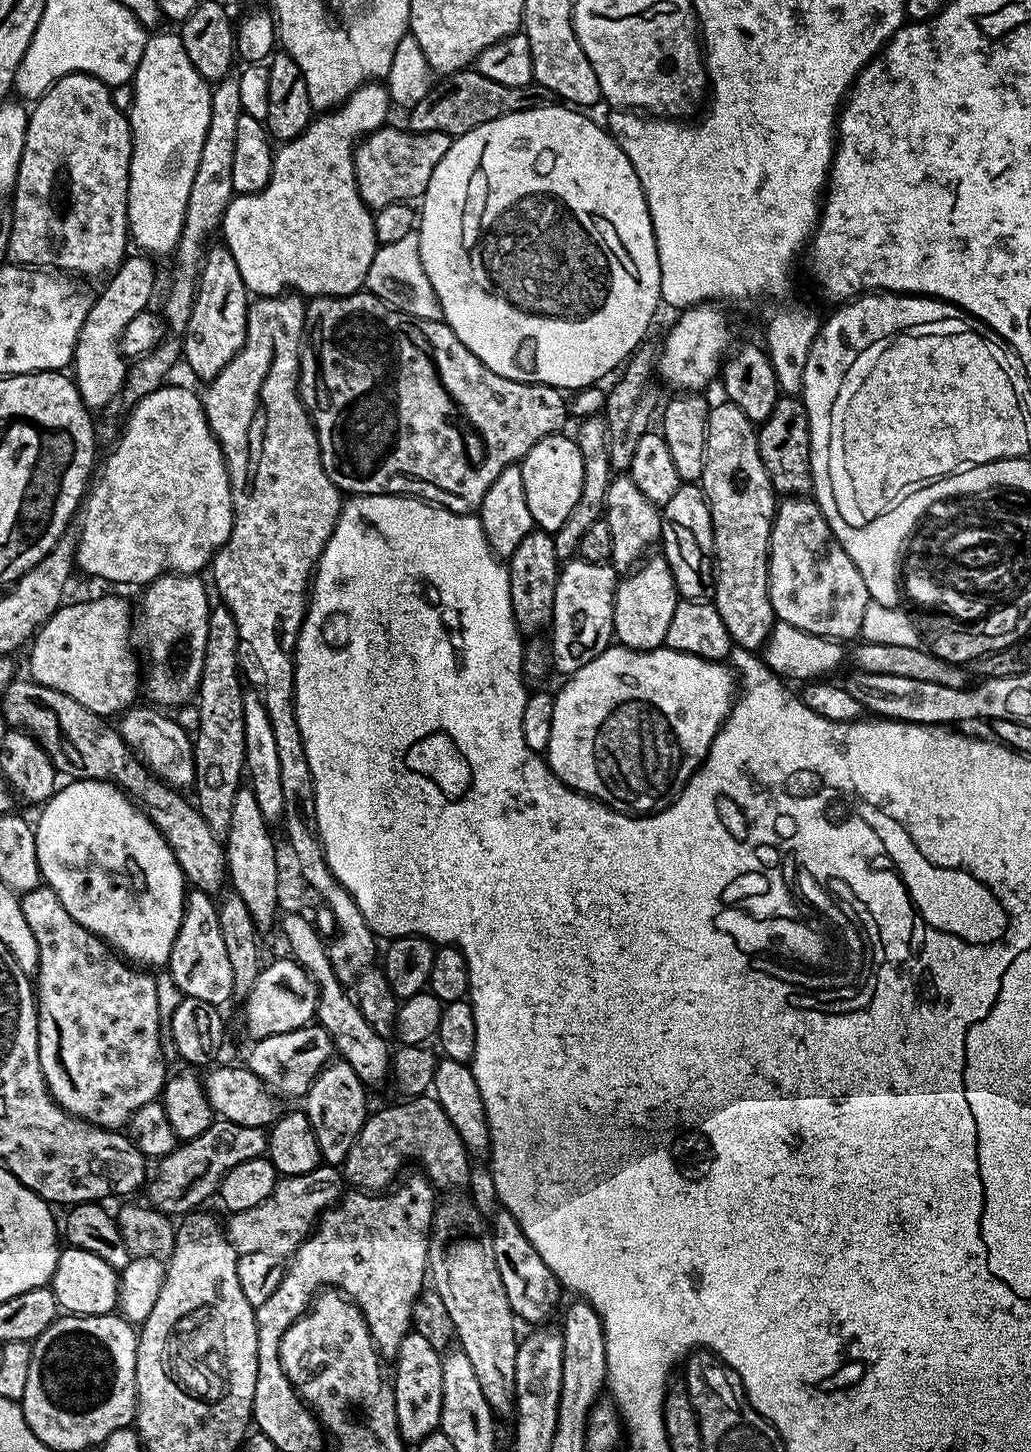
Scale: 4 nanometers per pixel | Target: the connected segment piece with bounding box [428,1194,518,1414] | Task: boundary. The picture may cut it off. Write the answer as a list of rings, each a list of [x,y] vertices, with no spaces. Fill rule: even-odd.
[[[467,1195],[452,1196],[449,1200],[441,1199],[437,1203],[436,1213],[432,1215],[432,1236],[428,1239],[428,1276],[431,1287],[438,1298],[442,1298],[442,1306],[446,1306],[450,1314],[459,1351],[470,1358],[470,1366],[474,1366],[474,1374],[478,1374],[478,1383],[482,1385],[482,1394],[486,1394],[486,1402],[490,1402],[497,1413],[511,1413],[516,1402],[514,1358],[518,1354],[518,1318],[512,1313],[510,1298],[506,1298],[506,1290],[502,1287],[498,1262],[494,1262],[489,1225]]]

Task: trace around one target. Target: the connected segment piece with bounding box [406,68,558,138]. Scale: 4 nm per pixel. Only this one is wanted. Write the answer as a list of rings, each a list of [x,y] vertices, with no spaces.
[[[467,68],[460,72],[449,73],[439,85],[428,91],[408,113],[407,127],[413,132],[445,132],[453,138],[466,134],[494,118],[522,110],[545,108],[557,103],[557,96],[549,87],[535,82],[522,87],[505,86],[478,72]]]

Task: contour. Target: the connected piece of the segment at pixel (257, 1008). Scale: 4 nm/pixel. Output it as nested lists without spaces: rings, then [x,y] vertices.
[[[291,958],[265,963],[260,969],[257,982],[248,996],[243,997],[244,1028],[249,1041],[270,1038],[274,1034],[286,1034],[290,1030],[305,1028],[313,1023],[316,1014],[316,981],[301,964]]]

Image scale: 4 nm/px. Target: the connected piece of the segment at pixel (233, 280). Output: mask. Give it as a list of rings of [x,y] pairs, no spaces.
[[[213,243],[200,265],[194,306],[182,337],[183,363],[188,363],[189,370],[201,382],[213,380],[242,350],[246,342],[249,303],[250,293],[242,282],[242,274],[238,274],[238,262],[234,262],[223,243]]]

